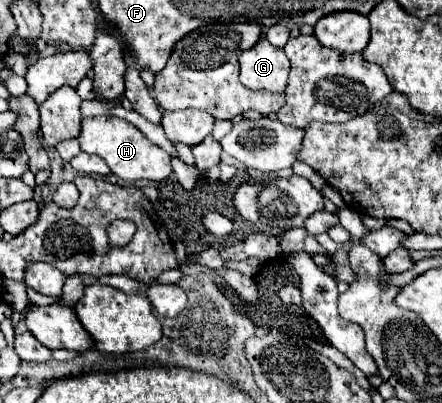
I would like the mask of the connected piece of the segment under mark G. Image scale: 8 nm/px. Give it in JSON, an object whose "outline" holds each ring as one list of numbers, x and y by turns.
{"outline":[[260,37,252,49,240,53,238,63,240,81,248,89,266,89,272,93,286,89,290,61,284,49,276,49,266,37]]}

